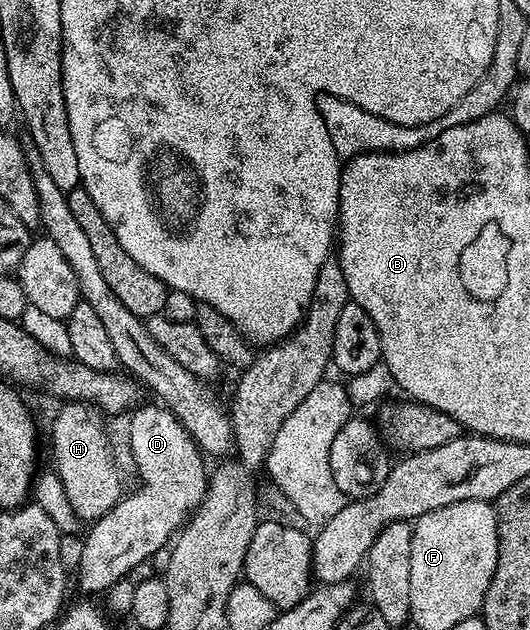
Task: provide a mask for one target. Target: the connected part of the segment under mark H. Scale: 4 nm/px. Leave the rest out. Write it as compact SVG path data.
M65 401L60 404L53 419L53 463L63 490L75 509L78 520L96 521L123 498L121 475L117 472L117 459L113 456L113 443L105 428L106 416L100 407L80 401Z

